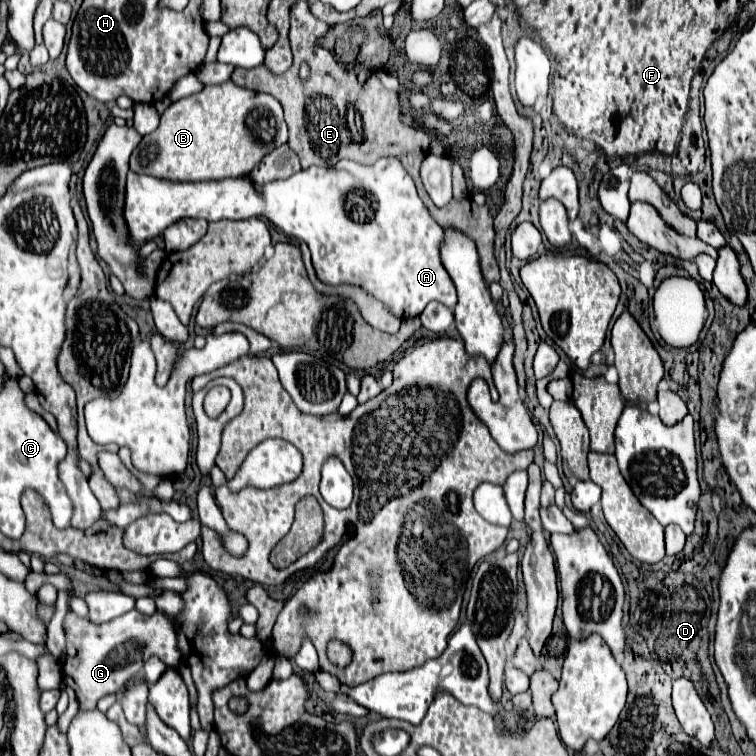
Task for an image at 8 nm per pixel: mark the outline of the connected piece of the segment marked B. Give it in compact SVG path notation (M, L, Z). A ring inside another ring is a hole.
M223 82L173 102L161 114L159 128L143 136L131 154L129 166L133 172L173 182L239 178L247 176L271 150L285 142L287 124L275 98Z

